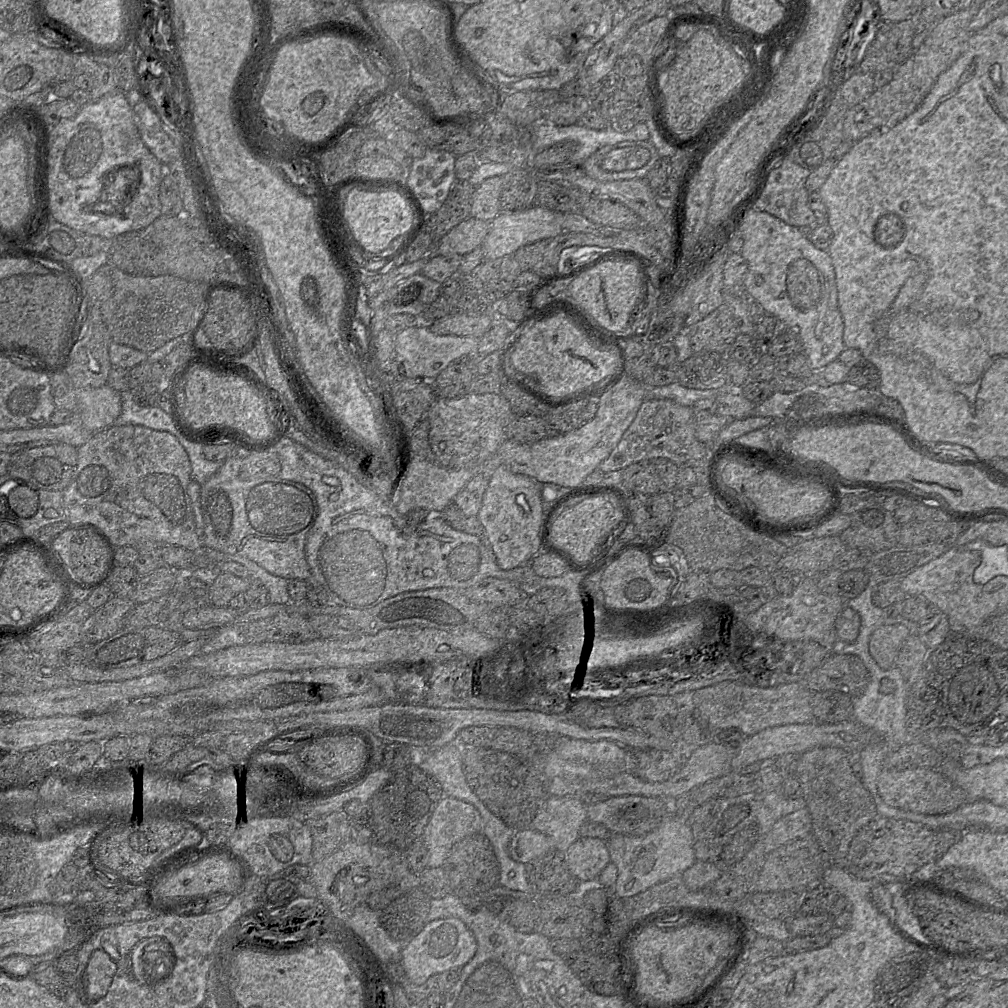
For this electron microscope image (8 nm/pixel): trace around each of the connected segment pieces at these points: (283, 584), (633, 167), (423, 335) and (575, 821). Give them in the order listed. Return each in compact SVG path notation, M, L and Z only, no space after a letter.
M227 555L228 560L233 560L243 565L250 571L254 578L263 584L269 596L269 603L289 604L290 597L287 590L287 579L270 574L255 562L240 555Z
M624 141L598 149L581 168L601 182L644 179L659 158L651 141Z
M420 322L404 329L395 336L395 357L403 364L405 377L435 379L451 362L463 357L476 357L479 338L438 334Z
M547 797L536 813L530 828L544 833L552 839L553 845L557 849L566 851L580 837L579 829L586 822L586 820L586 806L580 801L578 797Z

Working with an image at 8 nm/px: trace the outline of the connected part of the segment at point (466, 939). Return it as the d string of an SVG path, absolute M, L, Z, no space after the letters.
M458 918L437 919L427 923L409 940L400 953L400 964L407 978L416 985L425 983L431 976L439 975L452 968L462 968L475 955L475 936Z

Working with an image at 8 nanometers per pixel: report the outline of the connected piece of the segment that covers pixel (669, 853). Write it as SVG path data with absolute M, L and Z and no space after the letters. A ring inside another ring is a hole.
M676 815L667 816L658 827L643 836L611 834L606 843L610 860L618 870L617 880L612 888L613 893L620 898L634 896L658 883L682 876L683 872L696 862L691 829L686 820Z

